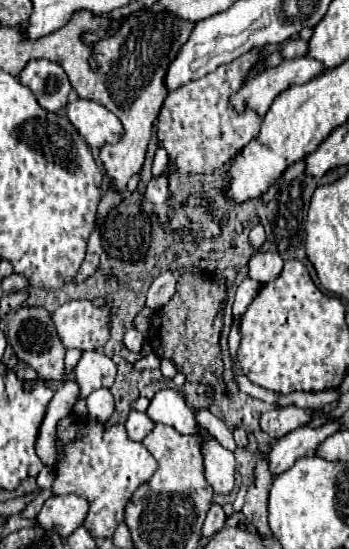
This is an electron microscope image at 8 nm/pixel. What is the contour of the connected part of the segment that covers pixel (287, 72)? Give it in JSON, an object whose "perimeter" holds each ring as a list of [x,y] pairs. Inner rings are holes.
{"perimeter":[[[308,55],[296,59],[284,59],[278,67],[268,67],[262,73],[248,79],[244,87],[232,95],[230,105],[238,111],[254,109],[258,111],[258,115],[264,115],[278,93],[282,93],[292,85],[306,83],[322,75],[324,71],[328,71],[326,65]]]}

